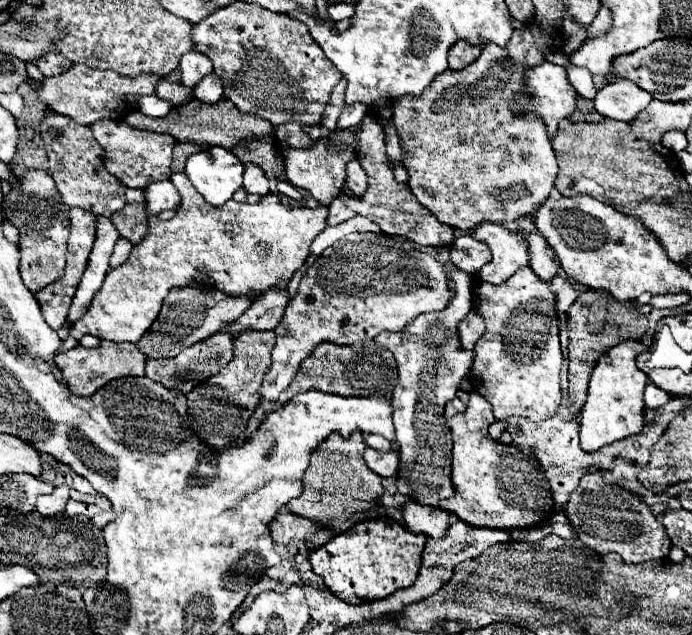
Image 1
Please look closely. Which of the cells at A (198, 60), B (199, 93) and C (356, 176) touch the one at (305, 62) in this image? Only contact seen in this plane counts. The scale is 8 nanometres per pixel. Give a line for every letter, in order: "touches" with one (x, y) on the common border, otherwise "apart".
A: touches (208, 58)
B: touches (221, 83)
C: apart

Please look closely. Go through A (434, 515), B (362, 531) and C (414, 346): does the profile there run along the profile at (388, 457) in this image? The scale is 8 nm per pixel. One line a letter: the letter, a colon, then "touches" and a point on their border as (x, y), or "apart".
A: apart
B: apart
C: touches (398, 458)

